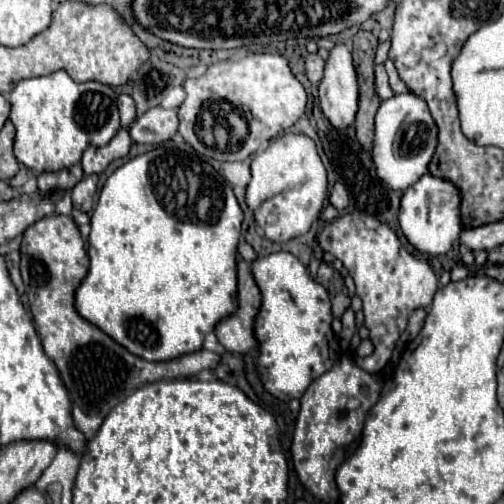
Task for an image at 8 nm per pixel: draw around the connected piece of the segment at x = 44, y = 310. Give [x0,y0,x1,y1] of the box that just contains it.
[19,214,219,414]

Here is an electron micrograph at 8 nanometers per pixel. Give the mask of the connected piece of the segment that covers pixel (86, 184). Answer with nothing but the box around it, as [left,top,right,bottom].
[71,174,97,214]

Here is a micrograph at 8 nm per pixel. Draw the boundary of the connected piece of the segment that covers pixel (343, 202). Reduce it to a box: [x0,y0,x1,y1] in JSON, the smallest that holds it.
[329,182,347,212]

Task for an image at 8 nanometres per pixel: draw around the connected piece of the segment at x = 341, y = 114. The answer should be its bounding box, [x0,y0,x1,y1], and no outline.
[319,44,359,128]

